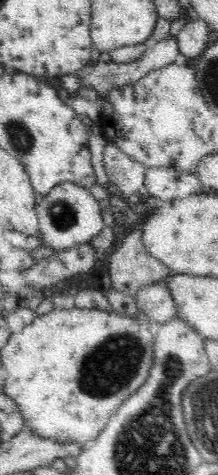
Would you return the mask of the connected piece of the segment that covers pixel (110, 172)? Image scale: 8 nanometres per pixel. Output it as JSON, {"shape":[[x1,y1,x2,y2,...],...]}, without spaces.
{"shape":[[107,142,103,155,109,182,112,182,125,197,143,191,148,167,125,155,113,142]]}

